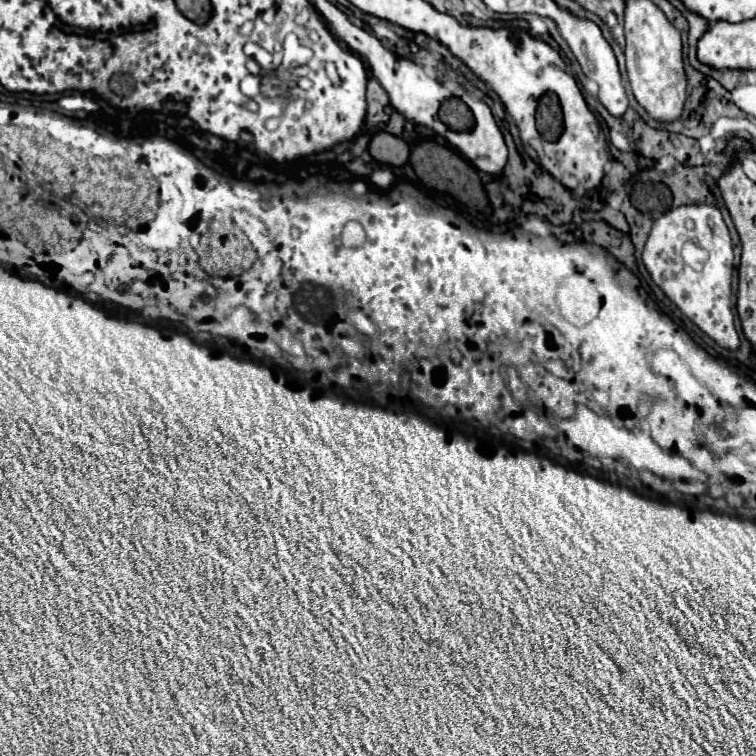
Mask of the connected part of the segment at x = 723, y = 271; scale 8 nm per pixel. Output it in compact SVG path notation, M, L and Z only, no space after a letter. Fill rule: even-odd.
M692 204L678 206L654 219L652 232L646 240L642 262L656 286L688 316L702 332L706 332L722 348L738 350L740 338L734 328L734 315L731 309L731 281L734 271L734 252L730 232L724 224L720 210L712 204ZM696 238L698 246L708 250L708 260L702 270L692 270L682 260L682 246Z

